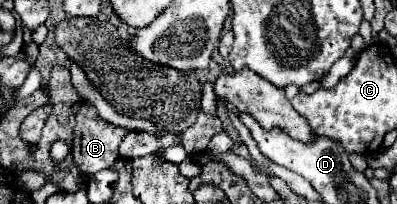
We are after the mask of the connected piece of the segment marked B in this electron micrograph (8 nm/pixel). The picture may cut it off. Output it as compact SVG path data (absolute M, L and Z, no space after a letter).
M82 103L76 113L76 129L72 141L72 155L78 169L90 177L102 169L108 169L118 159L118 145L128 133L124 127L114 127L110 133L110 123L100 115L86 117L88 103Z

